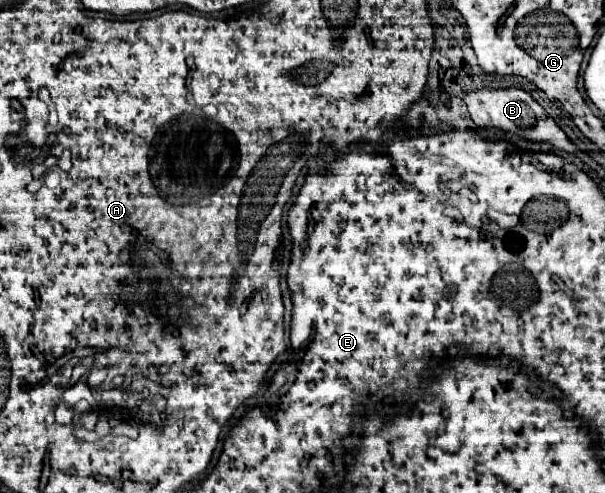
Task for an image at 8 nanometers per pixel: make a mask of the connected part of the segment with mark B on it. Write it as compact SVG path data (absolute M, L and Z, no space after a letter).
M483 87L483 89L477 89L473 93L467 93L463 97L463 101L467 103L469 107L469 113L473 117L473 121L479 125L479 127L495 127L495 129L501 129L501 131L509 131L509 133L517 133L529 141L545 141L557 149L563 149L567 153L573 153L581 159L585 159L587 155L583 151L579 151L571 141L569 137L563 133L563 129L545 113L545 109L523 89L515 89L515 87L509 87L509 89L489 89L489 87Z

